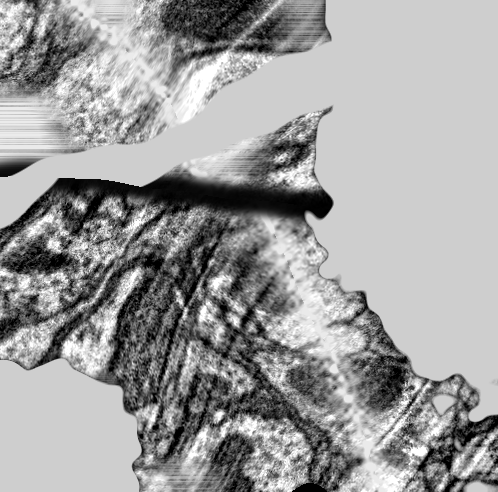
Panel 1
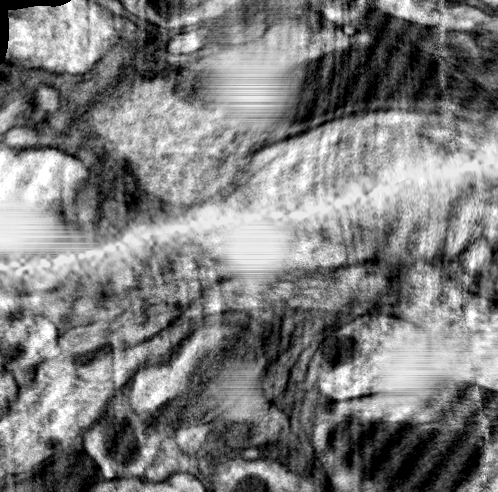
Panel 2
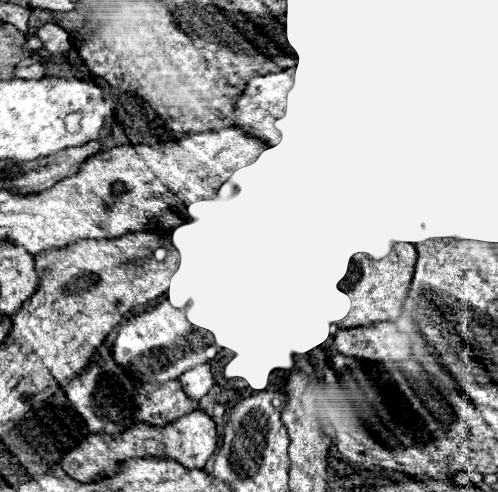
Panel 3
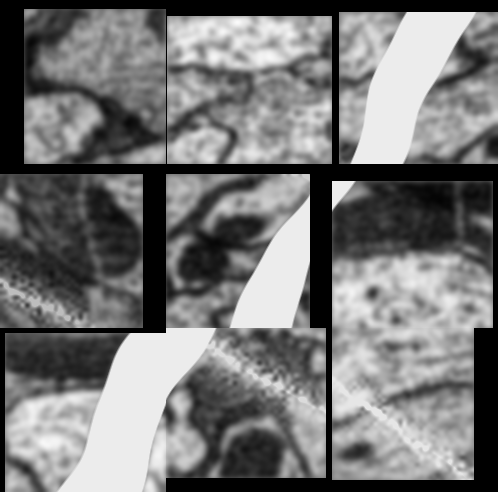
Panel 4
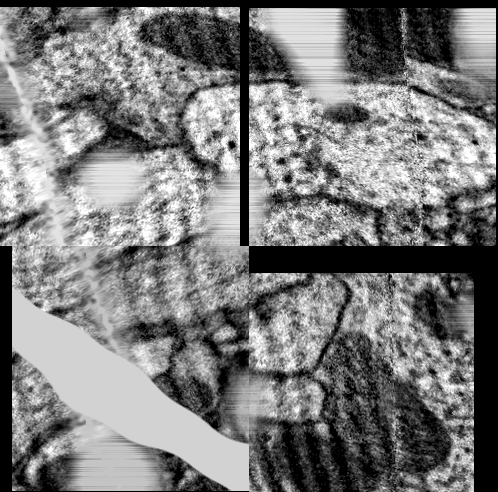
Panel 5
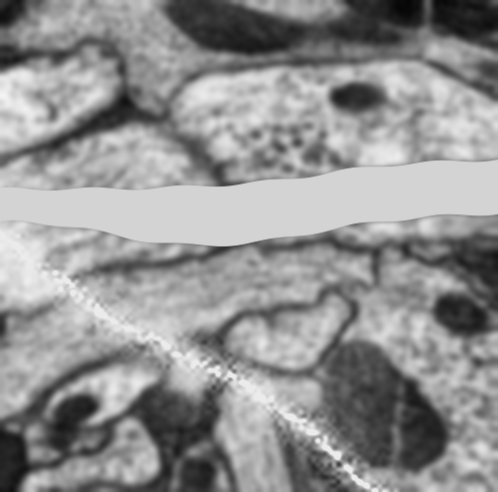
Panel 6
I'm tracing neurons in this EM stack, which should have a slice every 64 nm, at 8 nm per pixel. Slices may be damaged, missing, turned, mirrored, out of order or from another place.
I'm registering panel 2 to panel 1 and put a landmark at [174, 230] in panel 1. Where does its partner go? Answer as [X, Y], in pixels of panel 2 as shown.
[271, 284]

